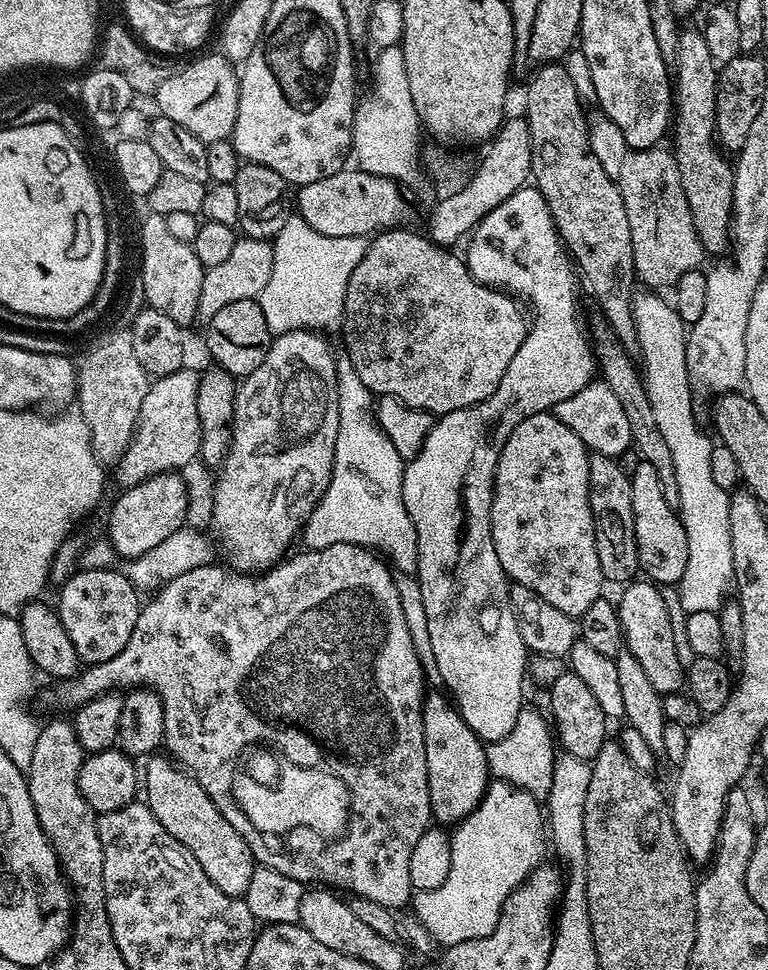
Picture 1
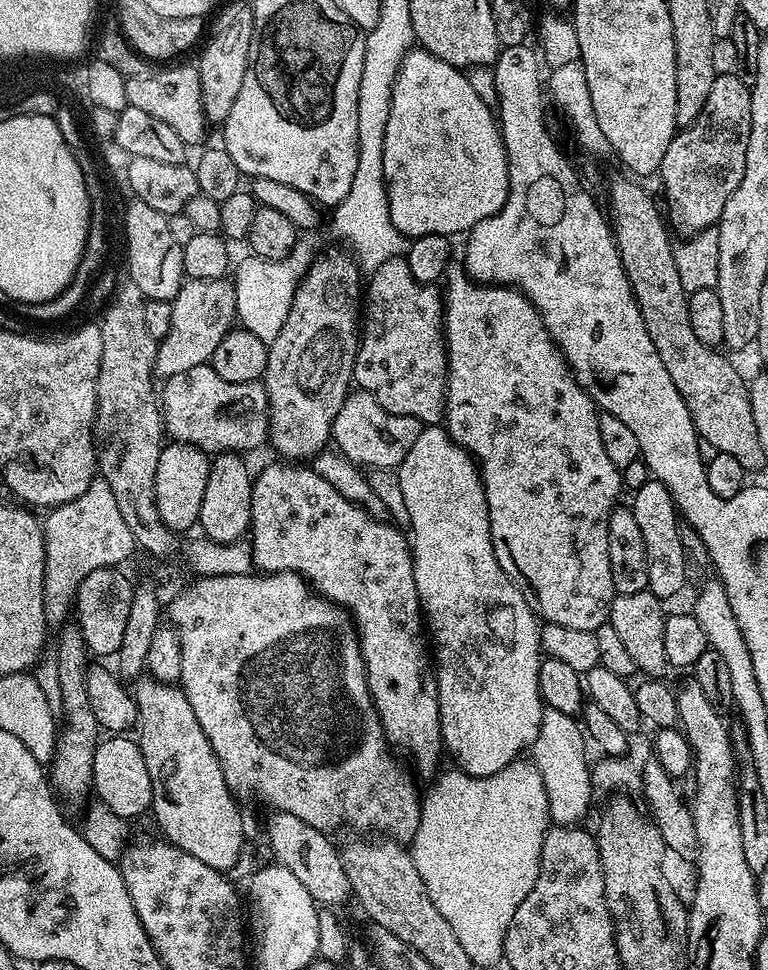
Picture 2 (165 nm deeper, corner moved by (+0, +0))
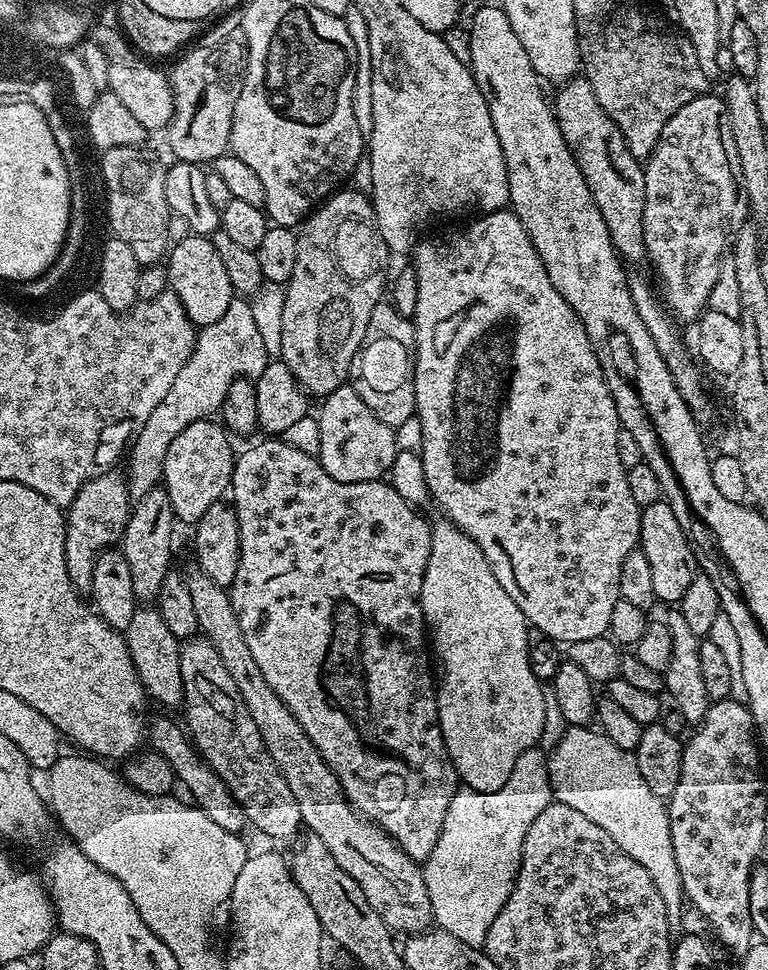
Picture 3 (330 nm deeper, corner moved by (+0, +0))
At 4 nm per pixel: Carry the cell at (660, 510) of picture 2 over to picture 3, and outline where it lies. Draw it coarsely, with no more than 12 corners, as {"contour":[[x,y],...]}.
{"contour":[[665,500],[641,508],[657,601],[679,605],[698,565]]}

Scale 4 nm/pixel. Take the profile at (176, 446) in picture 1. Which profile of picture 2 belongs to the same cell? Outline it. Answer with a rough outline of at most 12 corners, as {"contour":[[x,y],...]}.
{"contour":[[211,363],[167,377],[173,441],[248,454],[268,440],[260,380]]}

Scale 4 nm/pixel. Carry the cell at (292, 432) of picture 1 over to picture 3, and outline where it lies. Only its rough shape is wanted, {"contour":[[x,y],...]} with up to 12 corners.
{"contour":[[363,191],[299,225],[279,359],[346,383],[390,253]]}

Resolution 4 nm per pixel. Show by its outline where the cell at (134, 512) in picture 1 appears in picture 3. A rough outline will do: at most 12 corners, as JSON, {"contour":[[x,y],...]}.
{"contour":[[212,418],[166,450],[172,515],[194,526],[225,499],[233,441]]}

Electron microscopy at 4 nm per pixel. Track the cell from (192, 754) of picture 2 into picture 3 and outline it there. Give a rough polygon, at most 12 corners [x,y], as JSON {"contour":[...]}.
{"contour":[[155,606],[122,633],[145,693],[183,698],[181,641]]}

